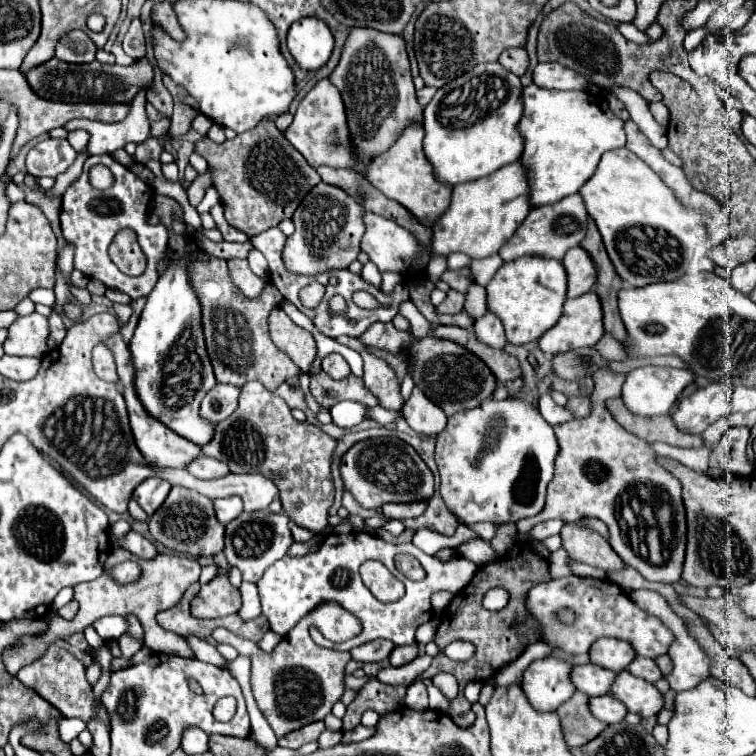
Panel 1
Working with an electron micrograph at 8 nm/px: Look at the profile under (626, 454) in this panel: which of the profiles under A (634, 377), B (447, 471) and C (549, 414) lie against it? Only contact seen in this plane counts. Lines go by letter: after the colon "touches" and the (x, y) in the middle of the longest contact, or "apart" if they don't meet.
A: touches (621, 388)
B: touches (550, 481)
C: touches (564, 422)

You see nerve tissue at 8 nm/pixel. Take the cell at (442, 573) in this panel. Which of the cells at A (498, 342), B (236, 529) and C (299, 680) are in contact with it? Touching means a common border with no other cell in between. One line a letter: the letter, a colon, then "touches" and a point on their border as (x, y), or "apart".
A: apart
B: touches (270, 565)
C: touches (328, 648)

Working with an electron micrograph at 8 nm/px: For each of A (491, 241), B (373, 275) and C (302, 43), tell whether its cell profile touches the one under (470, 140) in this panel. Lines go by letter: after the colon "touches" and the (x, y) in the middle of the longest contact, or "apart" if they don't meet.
A: touches (486, 175)
B: apart
C: apart

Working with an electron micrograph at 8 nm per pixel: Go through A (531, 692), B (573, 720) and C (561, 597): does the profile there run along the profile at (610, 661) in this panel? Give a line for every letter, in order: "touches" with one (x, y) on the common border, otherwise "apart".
A: apart
B: apart
C: touches (613, 638)

